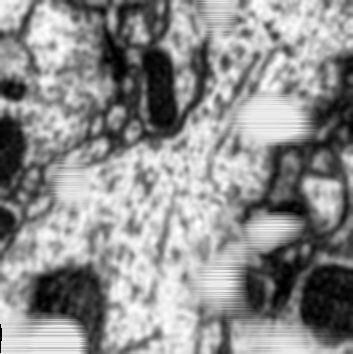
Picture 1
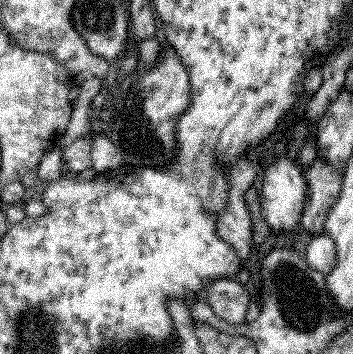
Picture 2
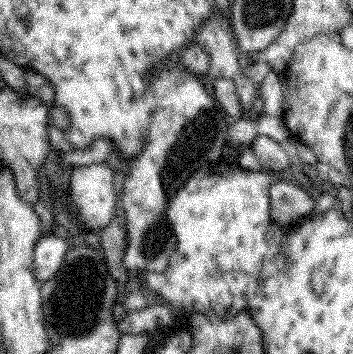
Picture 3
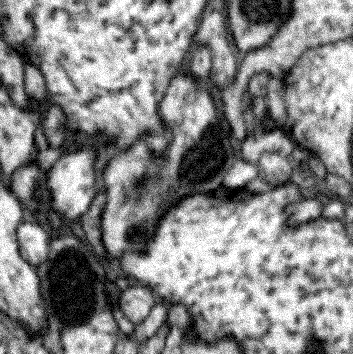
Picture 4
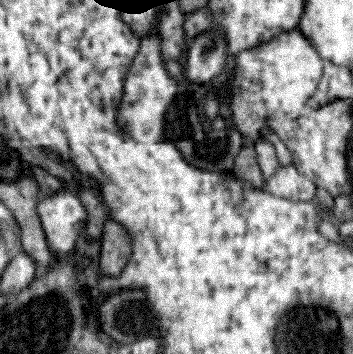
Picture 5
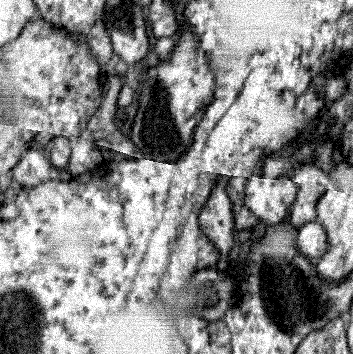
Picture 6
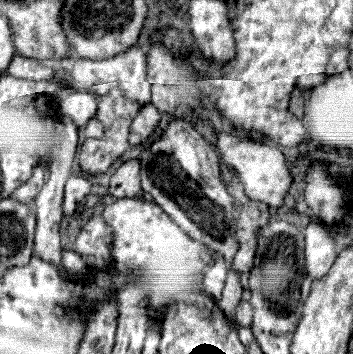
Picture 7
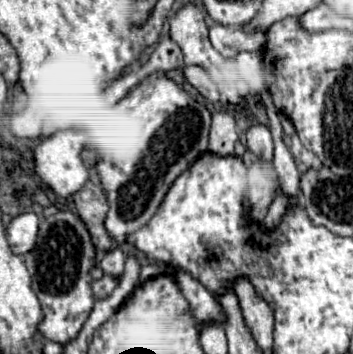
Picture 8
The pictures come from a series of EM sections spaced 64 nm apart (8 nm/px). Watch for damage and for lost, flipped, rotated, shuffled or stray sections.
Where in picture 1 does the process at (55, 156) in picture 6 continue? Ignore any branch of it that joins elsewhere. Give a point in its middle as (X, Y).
(116, 114)

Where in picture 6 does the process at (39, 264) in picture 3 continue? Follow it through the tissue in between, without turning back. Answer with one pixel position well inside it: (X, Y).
(311, 240)

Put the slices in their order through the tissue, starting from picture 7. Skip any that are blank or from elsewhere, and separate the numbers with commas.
7, 8, 3, 4, 2, 6, 5, 1

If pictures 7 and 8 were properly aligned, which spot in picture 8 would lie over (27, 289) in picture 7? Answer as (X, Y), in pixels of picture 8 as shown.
(314, 248)

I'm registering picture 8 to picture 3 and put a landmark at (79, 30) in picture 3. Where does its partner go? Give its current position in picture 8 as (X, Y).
(40, 3)

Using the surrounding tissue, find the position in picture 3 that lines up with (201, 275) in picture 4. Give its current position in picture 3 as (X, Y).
(205, 254)

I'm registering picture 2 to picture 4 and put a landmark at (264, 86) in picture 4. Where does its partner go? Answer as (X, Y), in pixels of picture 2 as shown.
(85, 87)

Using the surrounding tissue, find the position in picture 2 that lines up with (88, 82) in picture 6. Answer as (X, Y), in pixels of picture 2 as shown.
(64, 84)

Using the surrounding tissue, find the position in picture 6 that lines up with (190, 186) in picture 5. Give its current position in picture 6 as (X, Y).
(140, 167)

